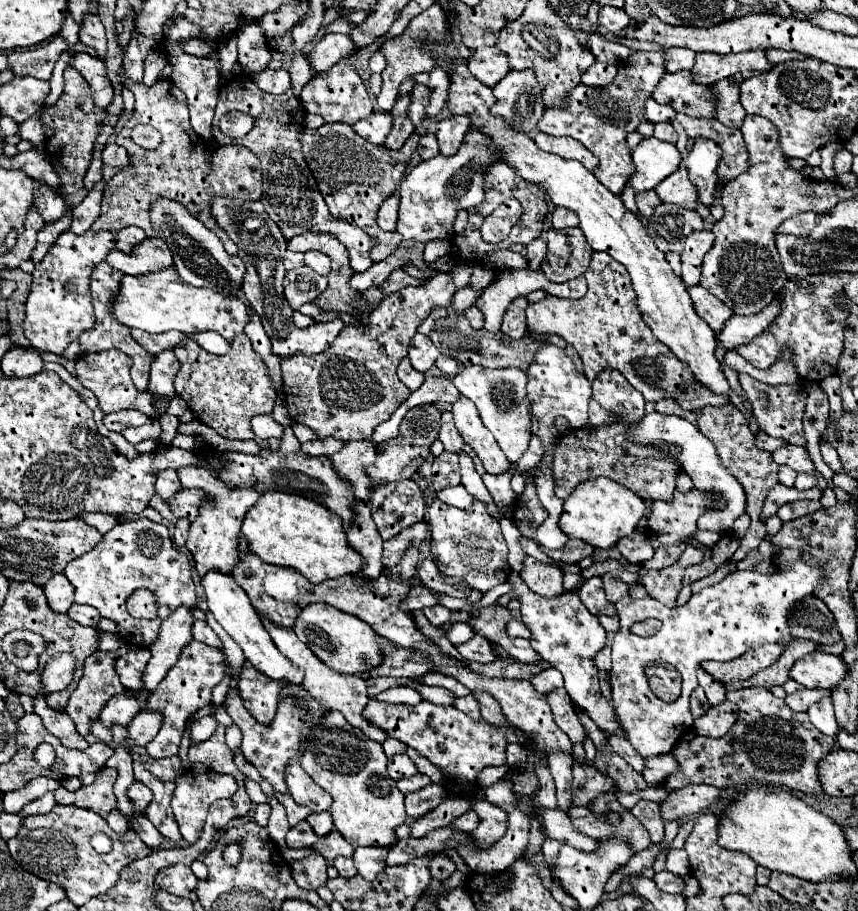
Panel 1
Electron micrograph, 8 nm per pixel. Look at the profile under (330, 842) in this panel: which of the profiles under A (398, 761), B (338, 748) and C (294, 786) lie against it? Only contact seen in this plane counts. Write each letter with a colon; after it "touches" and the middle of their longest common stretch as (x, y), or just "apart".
A: apart
B: touches (343, 838)
C: apart

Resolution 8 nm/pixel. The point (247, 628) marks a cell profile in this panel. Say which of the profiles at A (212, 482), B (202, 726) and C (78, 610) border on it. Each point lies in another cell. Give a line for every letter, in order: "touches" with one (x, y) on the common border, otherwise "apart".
A: touches (217, 571)
B: apart
C: apart

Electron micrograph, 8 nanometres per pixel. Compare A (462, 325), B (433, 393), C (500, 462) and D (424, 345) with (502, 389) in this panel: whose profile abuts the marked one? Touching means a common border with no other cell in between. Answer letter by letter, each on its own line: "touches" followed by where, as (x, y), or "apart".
A: touches (495, 368)
B: touches (455, 387)
C: touches (487, 427)
D: apart

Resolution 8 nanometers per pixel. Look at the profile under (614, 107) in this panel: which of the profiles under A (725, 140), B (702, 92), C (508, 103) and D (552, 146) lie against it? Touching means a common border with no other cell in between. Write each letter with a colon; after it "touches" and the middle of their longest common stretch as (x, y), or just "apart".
A: apart
B: touches (657, 84)
C: touches (540, 119)
D: touches (575, 139)

